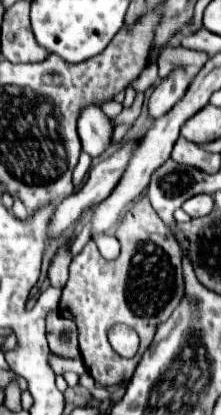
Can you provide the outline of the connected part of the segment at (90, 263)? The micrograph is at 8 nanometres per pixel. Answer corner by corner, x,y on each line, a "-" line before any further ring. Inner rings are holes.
147,196
136,201
122,217
116,237
120,241
120,257
106,261
96,243
90,240
70,263
70,277
62,289
60,313
72,317
78,327
80,351
84,353
84,365
98,385
122,385
130,381
138,367
142,353
150,347
158,325
168,321
172,311
184,297
184,273
182,273
182,247
164,221
154,213
-
144,245
144,261
132,261
137,248
-
124,323
140,335
140,349
132,359
124,359
114,353
108,331

